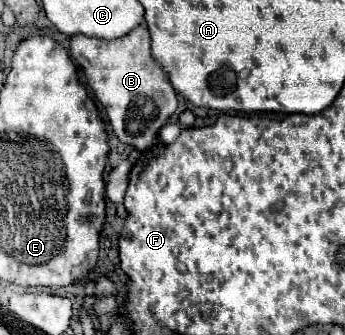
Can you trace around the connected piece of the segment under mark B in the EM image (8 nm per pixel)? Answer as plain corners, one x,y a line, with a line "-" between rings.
141,24
117,40
99,40
77,34
71,38
69,54
81,66
95,98
105,106
117,138
141,152
151,148
165,120
177,110
177,94
151,58
147,26

